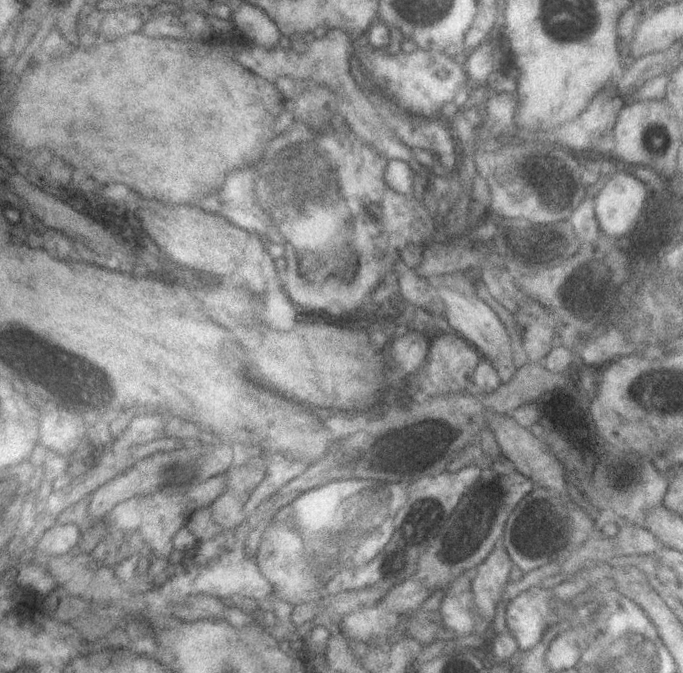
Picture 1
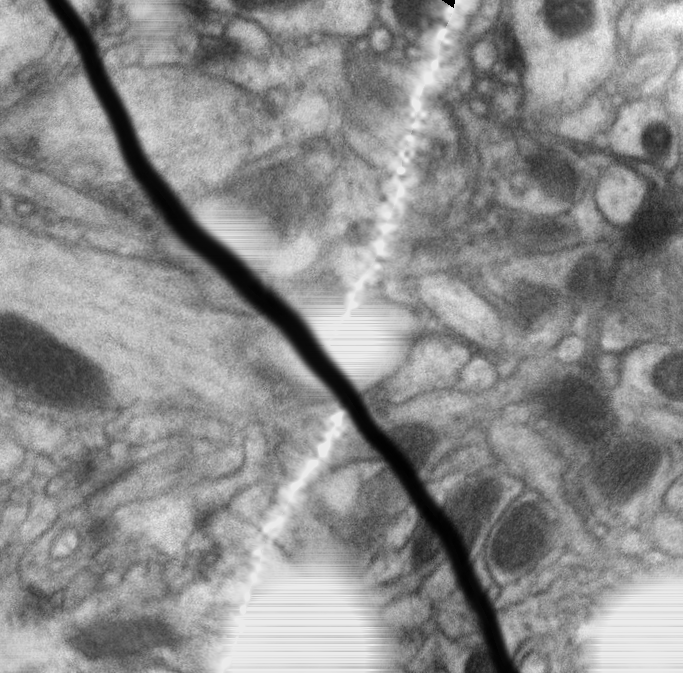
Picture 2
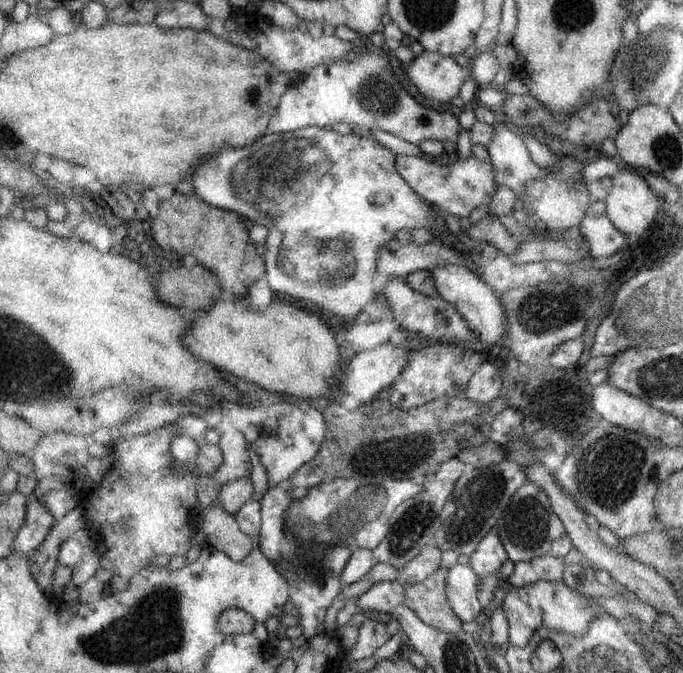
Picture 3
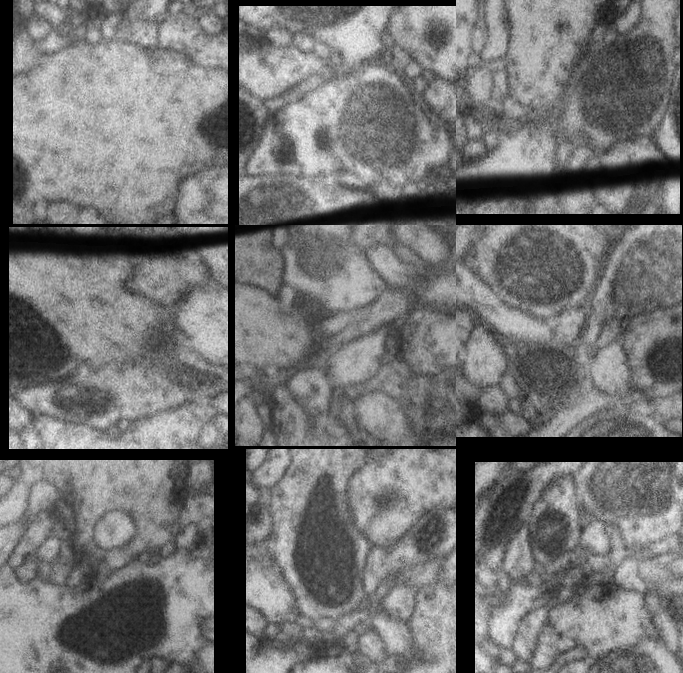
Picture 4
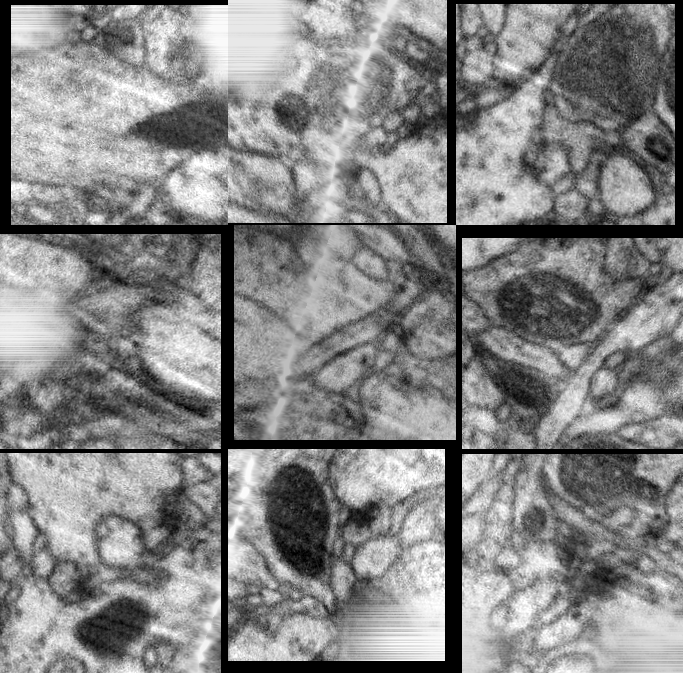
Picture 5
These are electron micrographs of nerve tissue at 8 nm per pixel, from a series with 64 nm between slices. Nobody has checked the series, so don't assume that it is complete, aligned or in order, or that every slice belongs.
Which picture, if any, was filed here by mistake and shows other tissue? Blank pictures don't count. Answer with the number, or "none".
none

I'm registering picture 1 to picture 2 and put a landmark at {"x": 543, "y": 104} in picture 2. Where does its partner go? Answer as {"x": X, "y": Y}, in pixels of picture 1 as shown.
{"x": 541, "y": 111}

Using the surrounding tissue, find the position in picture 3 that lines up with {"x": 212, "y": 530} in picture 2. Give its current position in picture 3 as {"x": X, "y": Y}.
{"x": 202, "y": 529}

